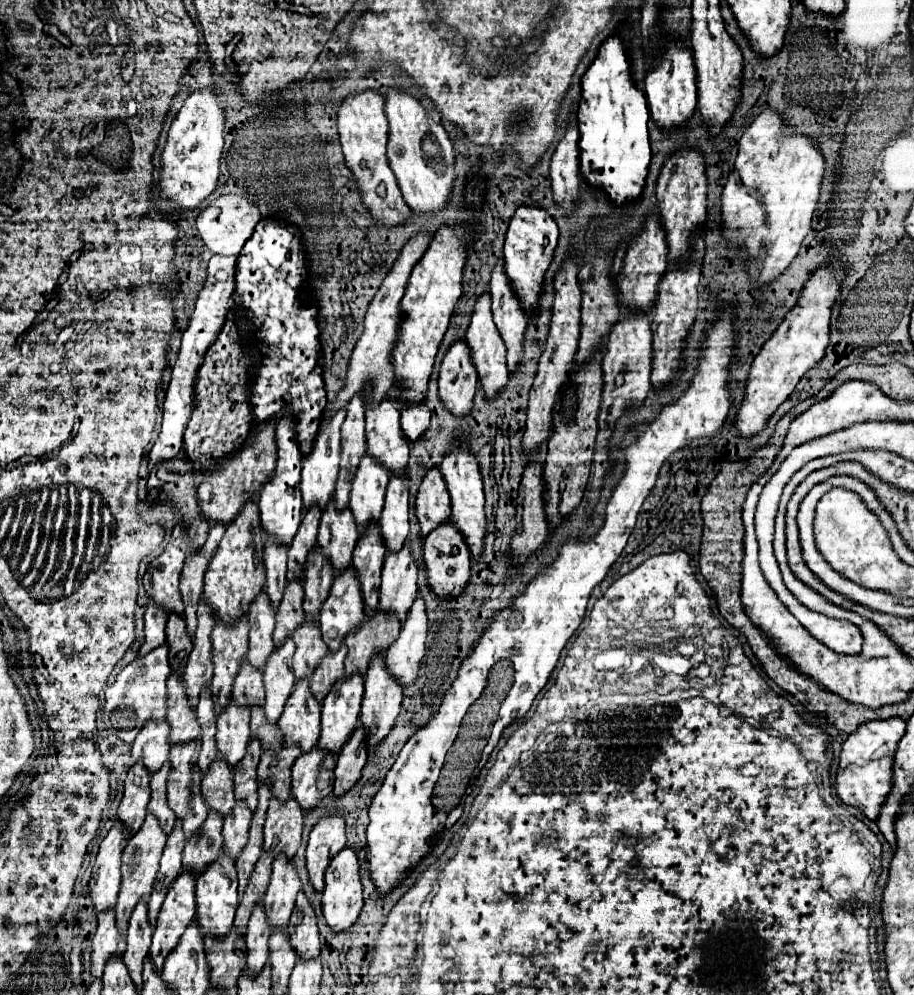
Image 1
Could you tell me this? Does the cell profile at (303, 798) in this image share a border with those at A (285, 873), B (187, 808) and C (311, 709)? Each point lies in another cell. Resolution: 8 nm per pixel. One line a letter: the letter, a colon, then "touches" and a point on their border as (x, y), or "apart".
A: apart
B: apart
C: touches (308, 751)

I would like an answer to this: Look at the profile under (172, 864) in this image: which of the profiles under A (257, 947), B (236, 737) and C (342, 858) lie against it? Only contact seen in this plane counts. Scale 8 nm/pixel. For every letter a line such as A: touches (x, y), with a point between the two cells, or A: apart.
A: apart
B: apart
C: apart

